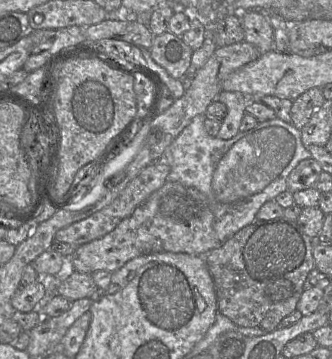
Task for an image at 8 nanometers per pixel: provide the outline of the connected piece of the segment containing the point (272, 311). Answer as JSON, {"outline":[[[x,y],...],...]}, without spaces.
{"outline":[[[275,200],[265,202],[252,223],[204,256],[215,286],[217,312],[238,326],[258,328],[266,332],[278,329],[281,320],[297,309],[307,277],[316,267],[311,238],[300,228],[297,220],[286,218],[283,211],[284,208]]]}

